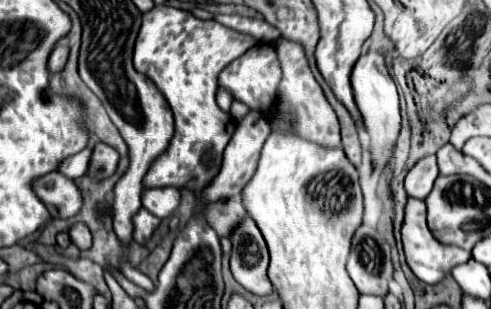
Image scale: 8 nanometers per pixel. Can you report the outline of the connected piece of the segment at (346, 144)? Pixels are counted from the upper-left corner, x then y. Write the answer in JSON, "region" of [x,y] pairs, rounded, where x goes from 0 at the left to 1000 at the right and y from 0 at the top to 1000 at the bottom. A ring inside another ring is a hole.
{"region":[[[664,298],[664,317],[668,317],[668,330],[676,337],[676,350],[684,356],[688,388],[692,388],[692,408],[697,408],[697,479],[701,479],[701,498],[705,498],[709,518],[729,544],[733,524],[737,524],[737,472],[733,472],[725,395],[721,395],[721,382],[709,369],[709,356],[692,337],[692,324],[680,317],[676,298]]]}

